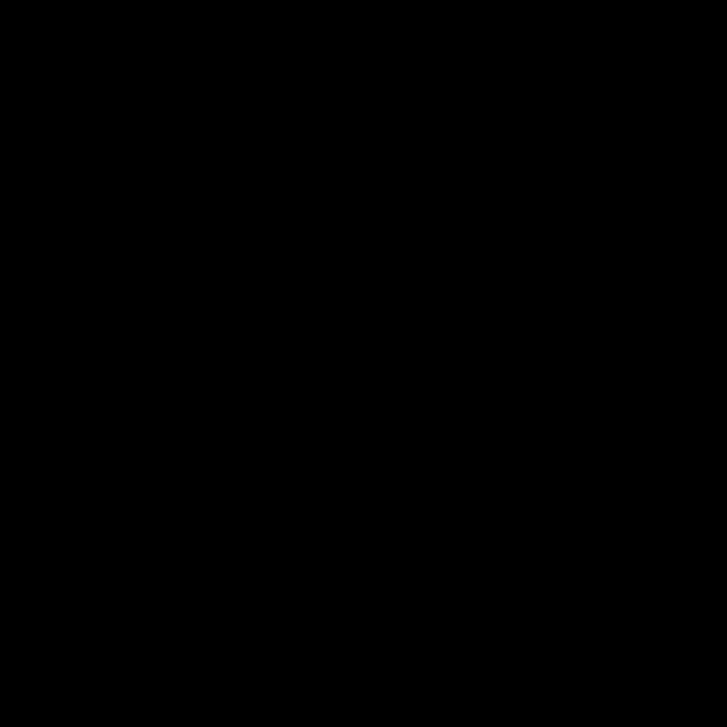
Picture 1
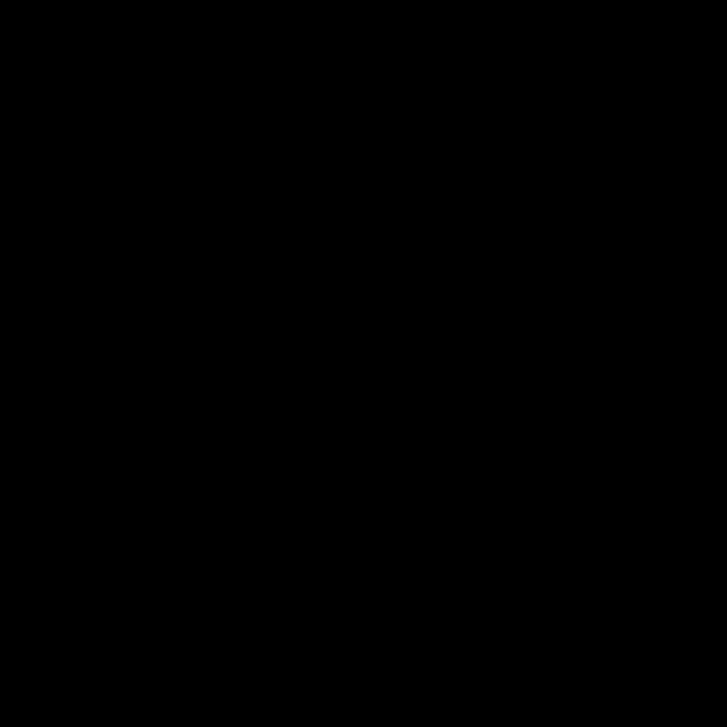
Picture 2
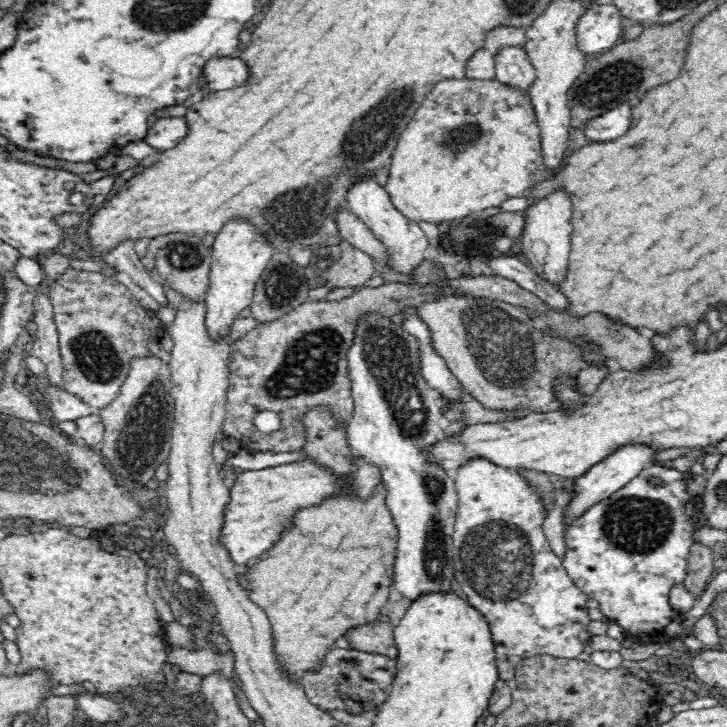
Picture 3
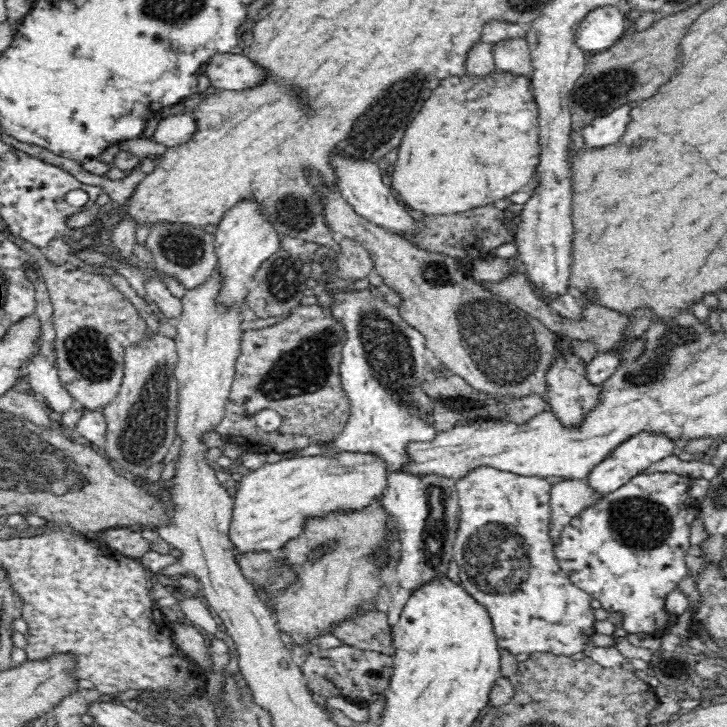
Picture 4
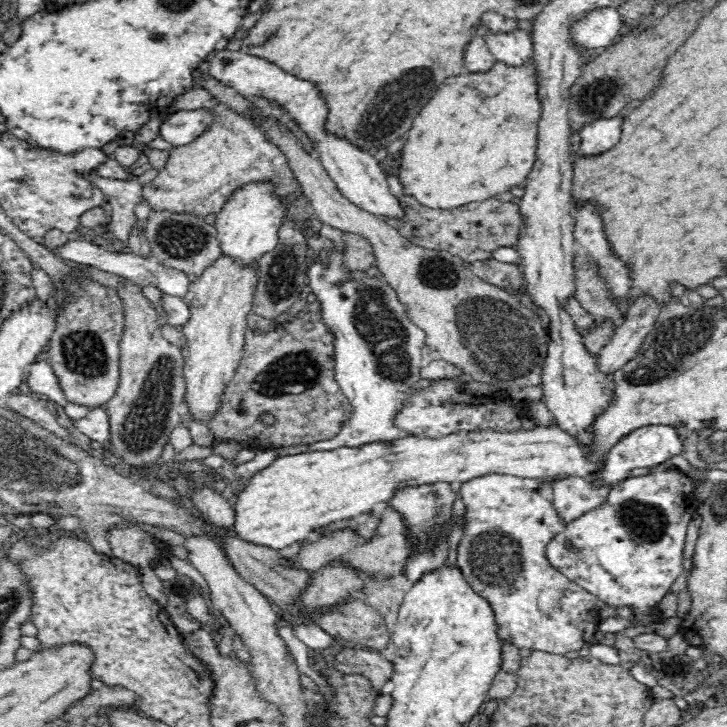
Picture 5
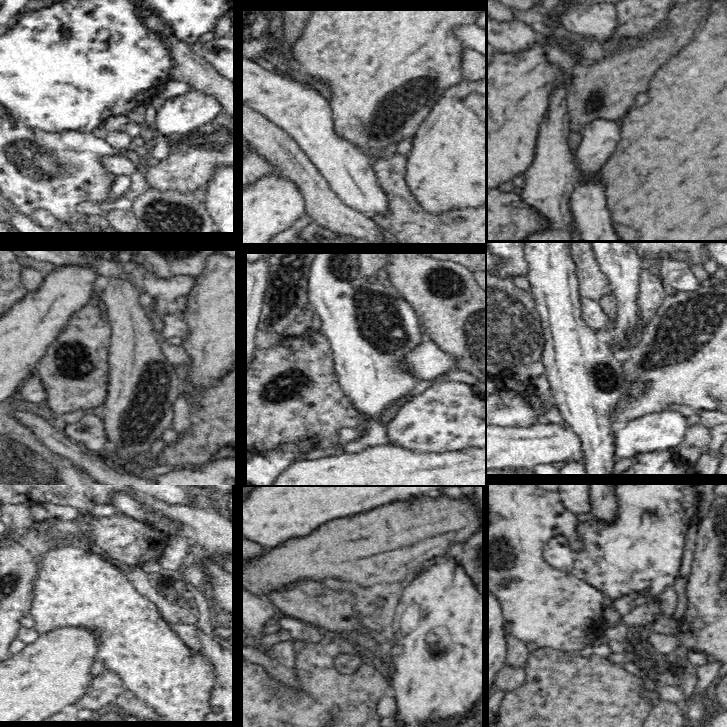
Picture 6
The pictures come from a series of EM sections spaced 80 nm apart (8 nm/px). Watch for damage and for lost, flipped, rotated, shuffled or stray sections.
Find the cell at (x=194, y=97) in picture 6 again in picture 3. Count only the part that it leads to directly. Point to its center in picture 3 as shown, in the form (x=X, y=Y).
(x=164, y=134)

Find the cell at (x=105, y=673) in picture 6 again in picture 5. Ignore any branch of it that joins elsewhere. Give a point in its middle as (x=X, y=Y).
(x=109, y=697)

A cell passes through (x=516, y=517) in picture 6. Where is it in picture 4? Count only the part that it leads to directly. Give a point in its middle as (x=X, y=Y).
(x=504, y=549)

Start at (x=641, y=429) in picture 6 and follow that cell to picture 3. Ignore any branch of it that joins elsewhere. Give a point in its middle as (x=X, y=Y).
(x=610, y=475)

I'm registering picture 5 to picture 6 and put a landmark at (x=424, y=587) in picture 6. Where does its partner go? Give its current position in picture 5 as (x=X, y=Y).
(x=427, y=585)

